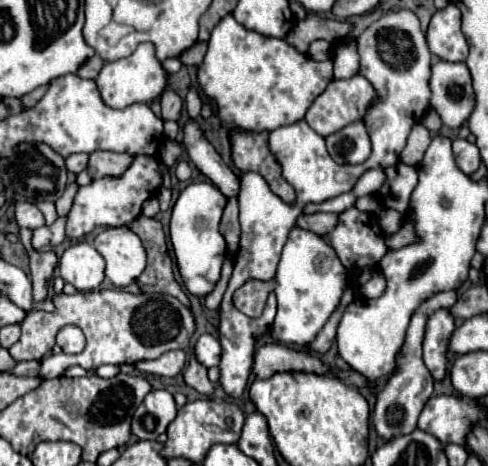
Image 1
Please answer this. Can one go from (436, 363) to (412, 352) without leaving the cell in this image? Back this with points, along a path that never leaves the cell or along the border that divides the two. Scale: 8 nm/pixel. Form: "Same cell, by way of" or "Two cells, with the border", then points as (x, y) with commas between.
Two cells, with the border (434, 380), (422, 360), (424, 330), (431, 311), (436, 311), (443, 307), (451, 309)

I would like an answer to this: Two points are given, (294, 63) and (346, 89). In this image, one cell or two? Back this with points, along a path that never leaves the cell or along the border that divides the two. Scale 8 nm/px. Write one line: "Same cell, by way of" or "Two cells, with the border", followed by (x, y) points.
Two cells, with the border (304, 119), (312, 102), (322, 94), (333, 79)

